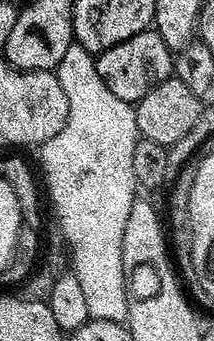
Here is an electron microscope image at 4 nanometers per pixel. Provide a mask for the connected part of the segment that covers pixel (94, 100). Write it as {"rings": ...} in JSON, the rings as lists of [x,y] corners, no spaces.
{"rings":[[[75,43],[66,47],[66,55],[62,55],[62,59],[56,64],[54,72],[58,83],[62,83],[62,91],[66,94],[66,99],[68,100],[68,118],[62,127],[62,131],[58,131],[58,135],[54,135],[54,139],[45,141],[38,149],[40,165],[44,168],[44,181],[48,184],[48,197],[52,200],[53,207],[56,208],[54,217],[61,225],[61,233],[64,236],[64,242],[70,254],[70,269],[71,272],[76,274],[78,287],[82,287],[89,318],[94,321],[118,321],[124,323],[128,319],[128,300],[126,299],[126,279],[122,271],[122,231],[126,231],[126,219],[130,216],[130,207],[138,199],[138,186],[134,179],[133,166],[134,147],[138,140],[136,110],[129,102],[118,99],[118,95],[114,95],[114,91],[110,91],[110,87],[106,87],[106,83],[102,83],[102,75],[98,75],[96,70],[96,58],[93,54],[86,51],[86,47]]]}

